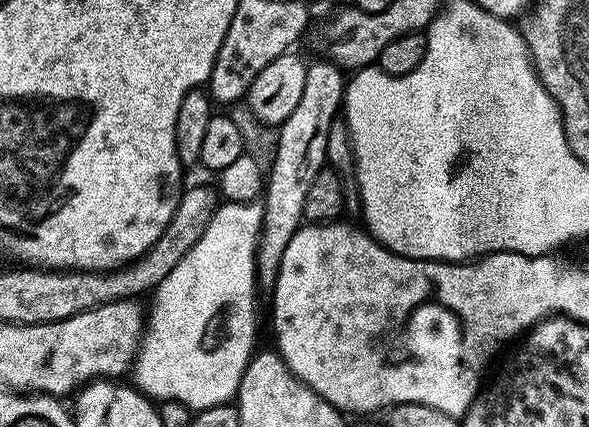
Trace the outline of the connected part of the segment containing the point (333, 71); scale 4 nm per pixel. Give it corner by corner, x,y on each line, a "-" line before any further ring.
330,59
324,61
311,61
305,71
305,88
301,94
293,115
285,119
278,126
279,142
275,145
275,158
269,161
269,172
265,177
265,190
261,196
263,207
263,226
259,232
259,246
255,252
255,272
259,274
259,283
264,290
274,290
275,280
281,267
281,259
285,255
285,247
289,247
289,239
304,224
303,212
305,211
305,199
309,199
309,187
313,187
313,179
324,172
328,164
326,157
326,143
328,142
329,127
337,119
338,111
345,101
345,73
340,66

